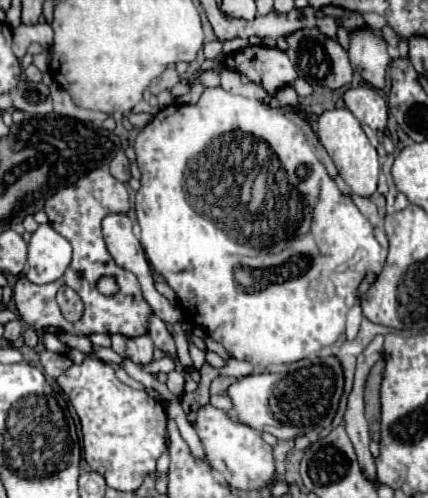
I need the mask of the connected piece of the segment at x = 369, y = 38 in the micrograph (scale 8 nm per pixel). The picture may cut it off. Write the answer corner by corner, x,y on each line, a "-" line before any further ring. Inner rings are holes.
363,28
351,34
349,60
353,68
363,76
363,80
369,82
373,88
385,86
385,70
389,64
385,48
385,40
371,28

